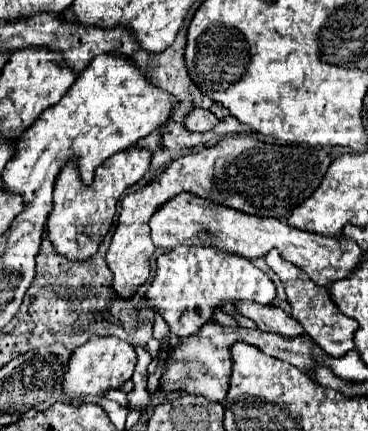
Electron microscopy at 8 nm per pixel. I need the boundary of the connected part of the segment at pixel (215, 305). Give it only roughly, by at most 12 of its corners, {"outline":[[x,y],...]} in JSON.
{"outline":[[208,246],[158,258],[146,292],[176,340],[276,288],[250,260]]}

